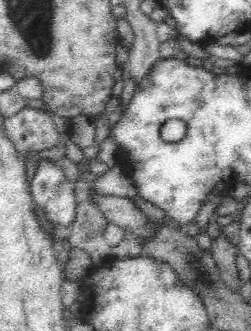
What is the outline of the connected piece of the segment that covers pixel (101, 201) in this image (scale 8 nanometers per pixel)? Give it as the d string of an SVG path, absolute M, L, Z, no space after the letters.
M93 185L88 188L88 195L108 222L124 229L123 240L111 248L113 258L126 260L140 256L142 248L140 242L156 232L156 223L149 221L130 197L99 194L97 190L93 190Z

